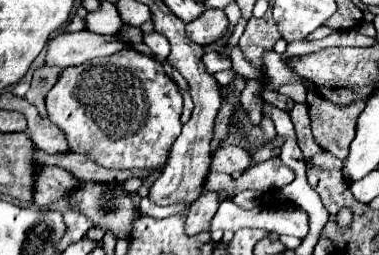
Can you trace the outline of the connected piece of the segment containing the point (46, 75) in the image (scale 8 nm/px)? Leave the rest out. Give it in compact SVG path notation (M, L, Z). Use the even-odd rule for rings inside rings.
M43 65L43 67L35 69L35 73L33 73L31 89L27 91L25 99L27 99L31 105L35 105L35 107L37 107L37 111L39 111L39 115L41 115L41 117L47 117L47 109L45 109L45 95L47 95L47 93L49 93L49 89L55 85L55 81L57 81L59 73L61 73L61 71L59 71L57 67L47 67L47 65Z

